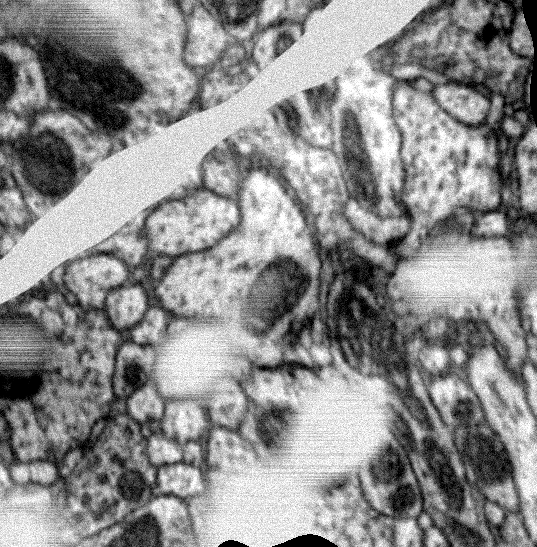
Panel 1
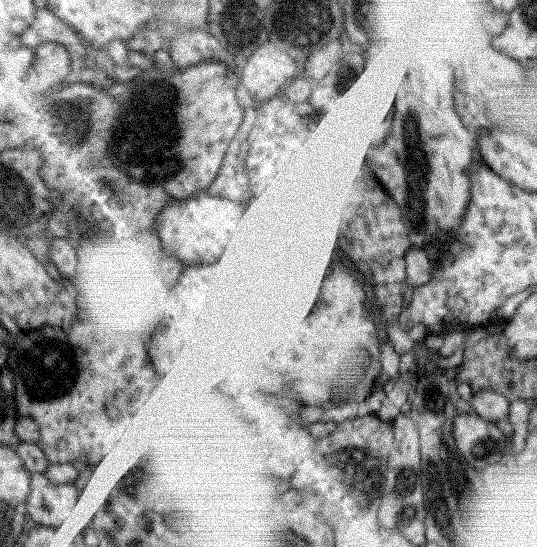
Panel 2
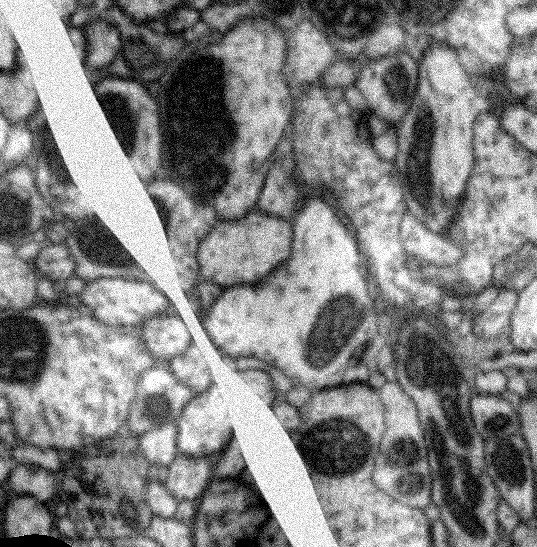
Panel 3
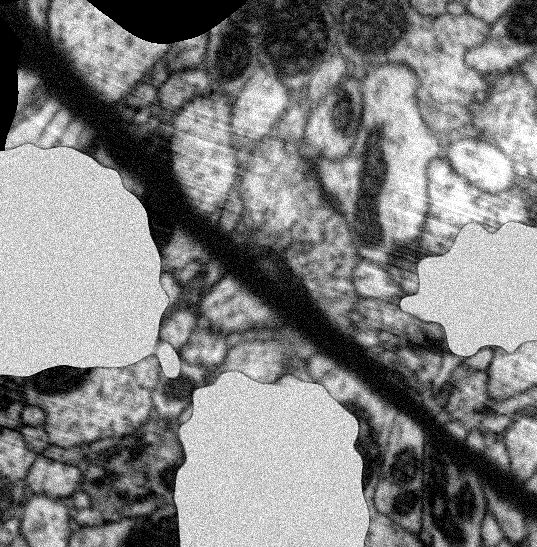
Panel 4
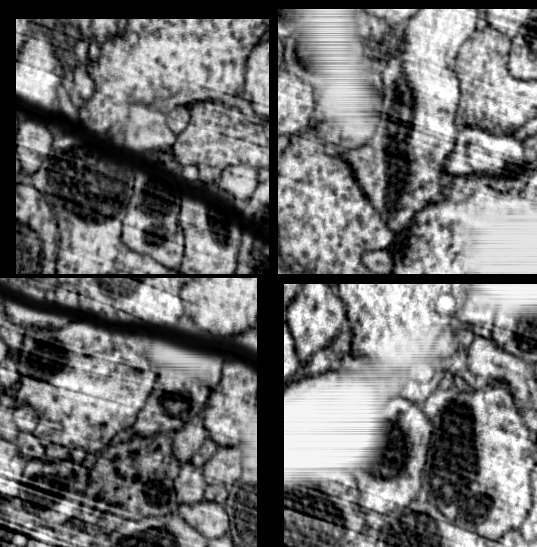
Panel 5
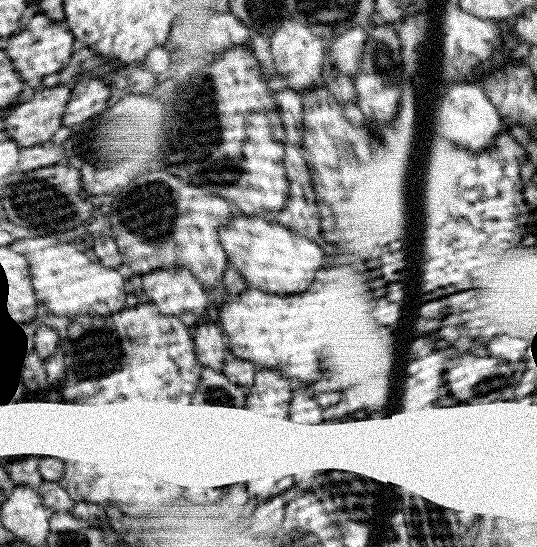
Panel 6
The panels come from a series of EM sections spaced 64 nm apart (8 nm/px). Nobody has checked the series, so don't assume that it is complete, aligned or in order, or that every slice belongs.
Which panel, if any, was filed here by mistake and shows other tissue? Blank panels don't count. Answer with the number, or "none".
none

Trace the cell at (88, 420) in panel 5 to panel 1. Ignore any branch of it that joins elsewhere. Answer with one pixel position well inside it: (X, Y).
(52, 396)

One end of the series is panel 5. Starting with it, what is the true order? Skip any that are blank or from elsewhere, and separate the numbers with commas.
5, 6, 2, 4, 3, 1

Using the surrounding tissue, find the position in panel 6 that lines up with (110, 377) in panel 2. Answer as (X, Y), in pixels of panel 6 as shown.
(159, 359)

